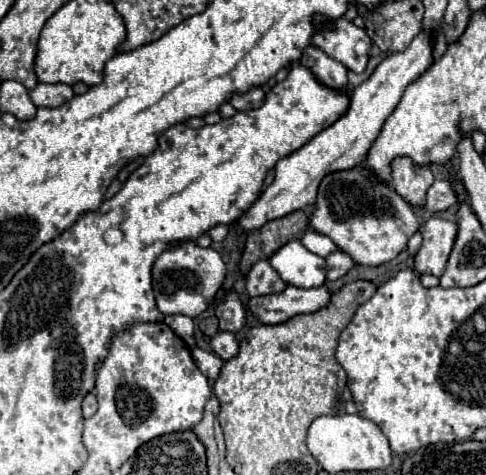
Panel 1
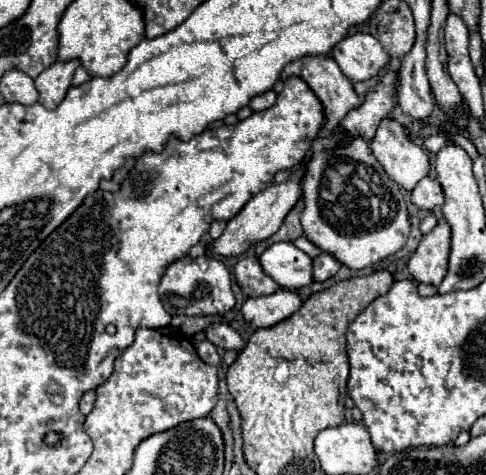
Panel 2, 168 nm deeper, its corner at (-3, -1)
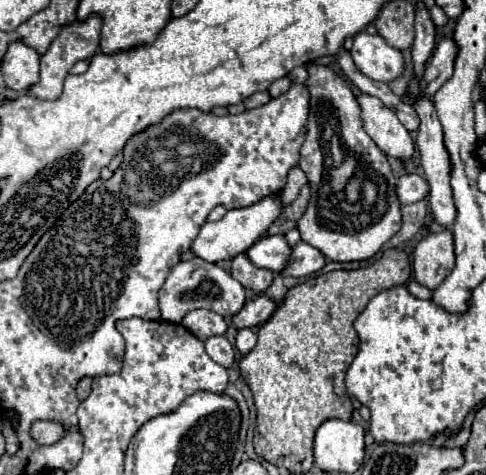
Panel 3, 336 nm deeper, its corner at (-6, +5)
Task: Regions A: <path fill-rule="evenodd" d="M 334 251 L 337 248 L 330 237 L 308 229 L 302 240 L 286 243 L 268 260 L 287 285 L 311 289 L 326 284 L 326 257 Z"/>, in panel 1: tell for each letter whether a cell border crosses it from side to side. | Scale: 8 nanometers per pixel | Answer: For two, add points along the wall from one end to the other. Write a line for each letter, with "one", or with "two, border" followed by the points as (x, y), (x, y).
A: two, border (301, 240), (309, 250), (325, 258)

